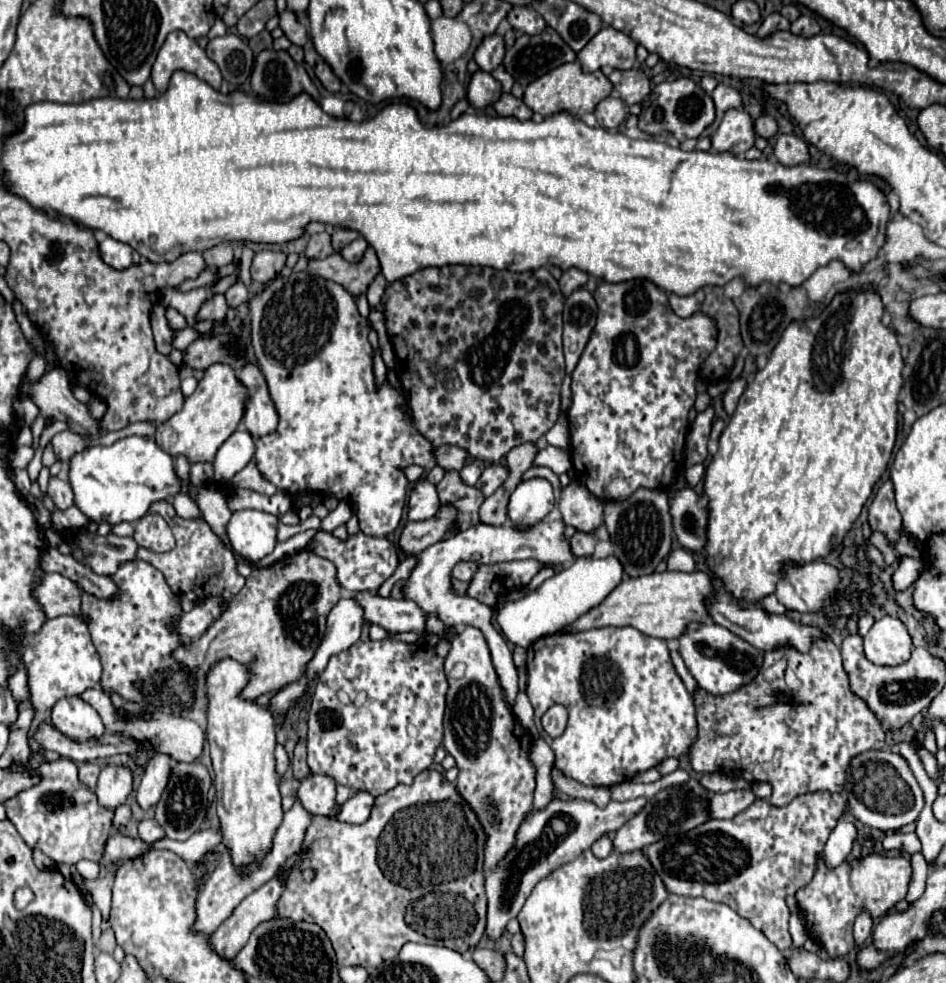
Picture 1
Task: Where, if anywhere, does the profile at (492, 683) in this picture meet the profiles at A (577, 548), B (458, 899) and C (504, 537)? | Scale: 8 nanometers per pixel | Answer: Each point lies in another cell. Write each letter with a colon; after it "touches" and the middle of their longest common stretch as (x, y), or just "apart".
A: apart
B: touches (478, 822)
C: touches (491, 660)

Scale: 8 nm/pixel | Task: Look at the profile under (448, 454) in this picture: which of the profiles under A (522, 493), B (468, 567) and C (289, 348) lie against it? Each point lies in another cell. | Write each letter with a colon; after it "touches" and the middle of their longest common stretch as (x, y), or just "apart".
A: apart
B: apart
C: touches (434, 457)

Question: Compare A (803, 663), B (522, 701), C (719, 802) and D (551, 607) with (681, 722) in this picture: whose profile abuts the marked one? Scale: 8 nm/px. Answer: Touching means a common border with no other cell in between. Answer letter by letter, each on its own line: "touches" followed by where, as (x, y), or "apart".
A: touches (696, 722)
B: touches (533, 711)
C: apart
D: touches (542, 637)

